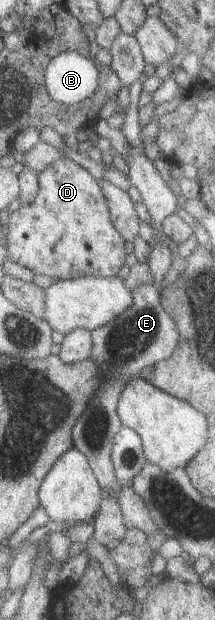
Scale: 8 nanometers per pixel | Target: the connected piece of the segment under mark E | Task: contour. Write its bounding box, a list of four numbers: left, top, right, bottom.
[70,284,178,499]

